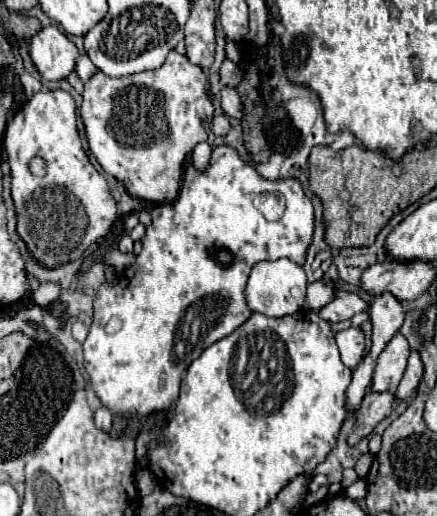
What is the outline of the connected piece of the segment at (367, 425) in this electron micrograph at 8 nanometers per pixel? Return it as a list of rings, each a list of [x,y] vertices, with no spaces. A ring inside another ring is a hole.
[[[367,392],[357,410],[357,422],[351,434],[347,436],[349,446],[355,446],[361,438],[369,436],[373,428],[393,412],[393,404],[395,404],[393,392]]]

